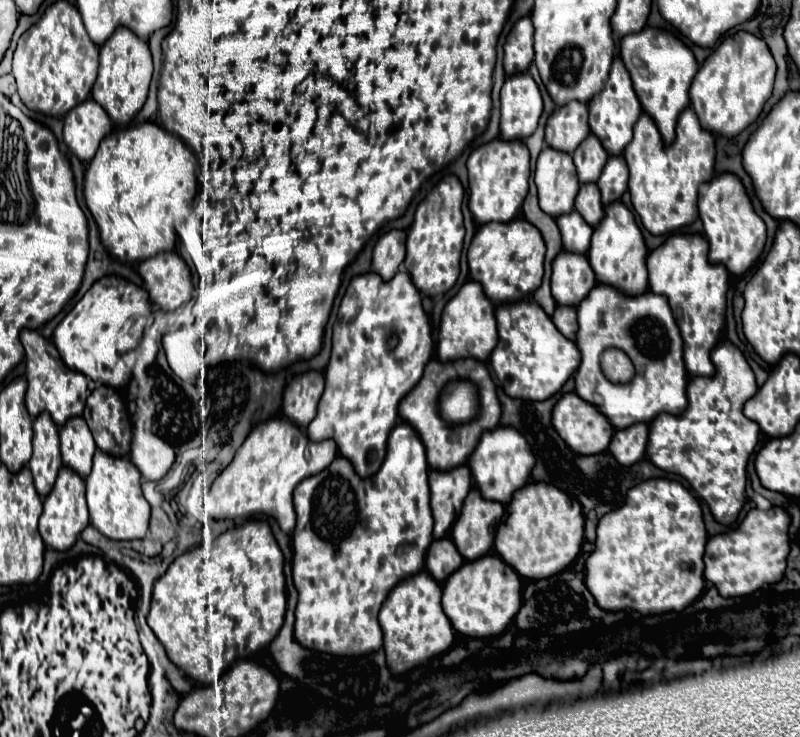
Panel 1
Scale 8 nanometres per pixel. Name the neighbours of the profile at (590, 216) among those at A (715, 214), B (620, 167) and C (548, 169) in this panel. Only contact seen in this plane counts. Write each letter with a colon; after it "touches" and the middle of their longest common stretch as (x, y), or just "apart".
A: apart
B: touches (600, 194)
C: touches (575, 196)

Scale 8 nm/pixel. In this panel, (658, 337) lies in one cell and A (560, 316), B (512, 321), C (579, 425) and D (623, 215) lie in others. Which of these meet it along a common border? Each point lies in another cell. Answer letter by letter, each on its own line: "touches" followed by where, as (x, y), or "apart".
A: touches (577, 323)
B: touches (580, 357)
C: touches (596, 408)
D: touches (622, 290)

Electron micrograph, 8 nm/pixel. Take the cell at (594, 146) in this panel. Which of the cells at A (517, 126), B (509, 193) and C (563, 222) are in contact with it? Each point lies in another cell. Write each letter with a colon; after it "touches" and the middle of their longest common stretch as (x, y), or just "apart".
A: apart
B: apart
C: apart

